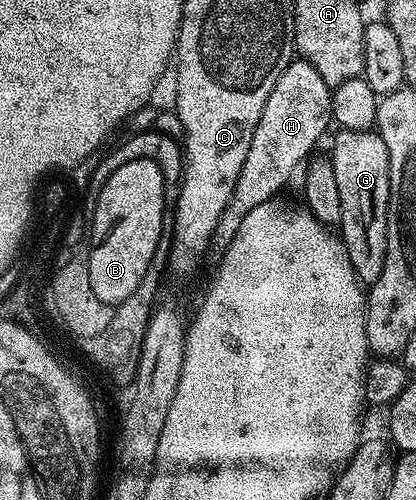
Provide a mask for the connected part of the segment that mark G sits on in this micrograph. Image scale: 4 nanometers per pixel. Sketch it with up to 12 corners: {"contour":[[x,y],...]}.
{"contour":[[337,131],[338,232],[361,285],[382,274],[390,166],[379,132]]}

